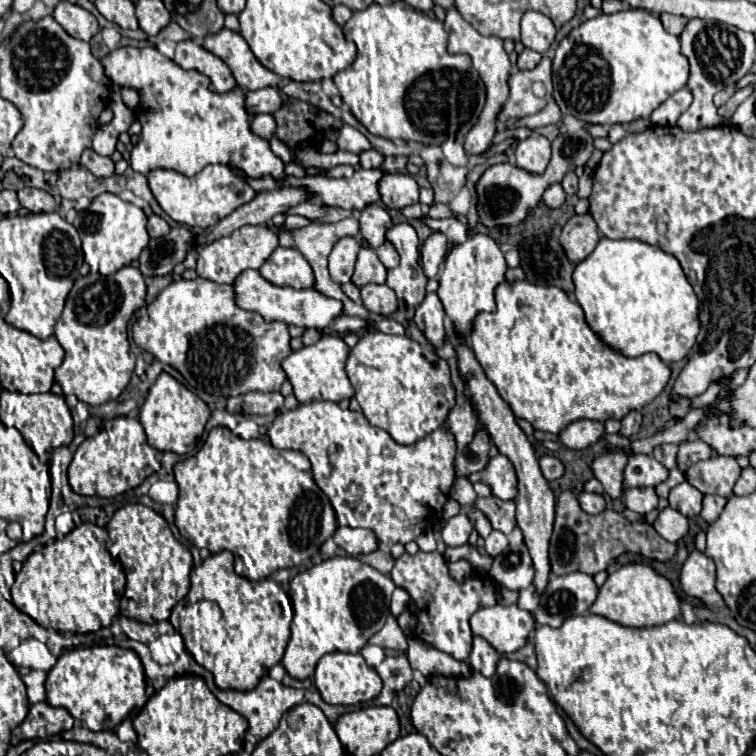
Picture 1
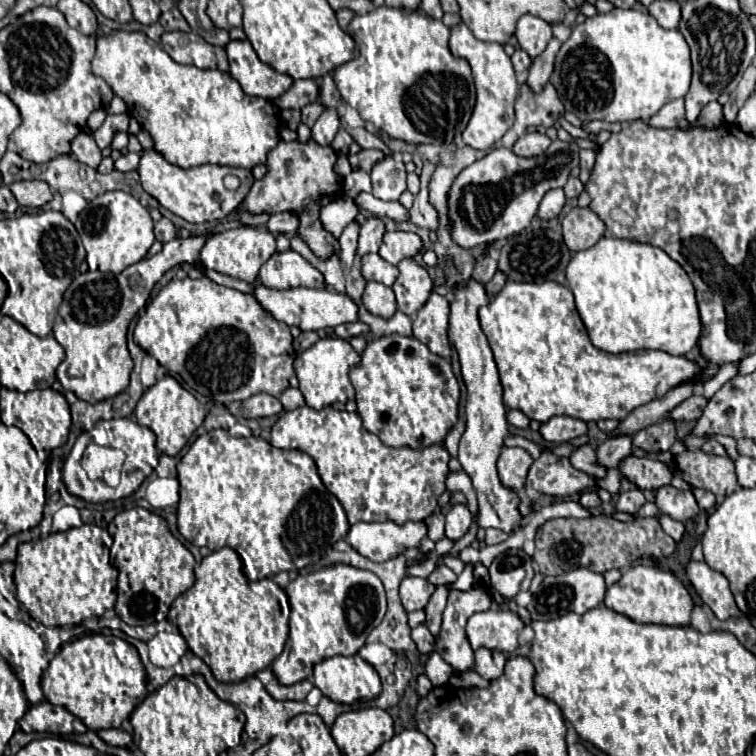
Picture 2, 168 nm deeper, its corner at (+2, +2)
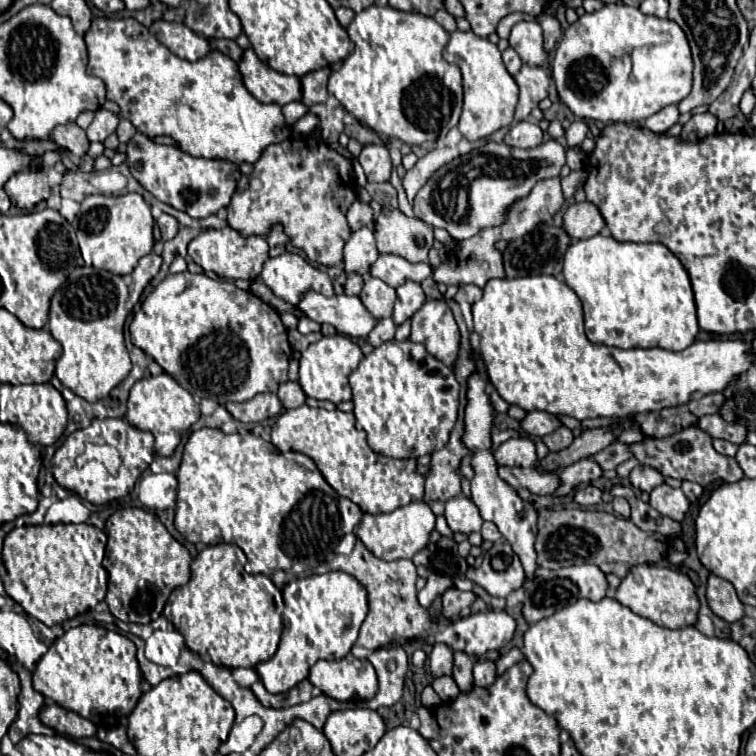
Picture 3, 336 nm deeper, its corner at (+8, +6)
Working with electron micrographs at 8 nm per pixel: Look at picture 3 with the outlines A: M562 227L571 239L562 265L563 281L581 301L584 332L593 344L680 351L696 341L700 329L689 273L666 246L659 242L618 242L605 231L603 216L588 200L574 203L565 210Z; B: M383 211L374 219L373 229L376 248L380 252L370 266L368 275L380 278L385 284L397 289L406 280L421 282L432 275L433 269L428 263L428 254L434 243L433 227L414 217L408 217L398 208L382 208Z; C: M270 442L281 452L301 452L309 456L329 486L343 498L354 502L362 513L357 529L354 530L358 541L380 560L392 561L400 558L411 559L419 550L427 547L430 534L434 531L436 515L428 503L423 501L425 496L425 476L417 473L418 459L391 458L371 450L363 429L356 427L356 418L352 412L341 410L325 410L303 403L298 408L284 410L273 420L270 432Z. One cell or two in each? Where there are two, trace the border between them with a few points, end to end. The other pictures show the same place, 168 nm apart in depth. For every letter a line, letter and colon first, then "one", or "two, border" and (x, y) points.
A: two, border (605, 231), (585, 239), (571, 240)
B: two, border (380, 254), (393, 253), (414, 262), (426, 261)
C: two, border (422, 501), (411, 501), (388, 512), (364, 513), (362, 515)

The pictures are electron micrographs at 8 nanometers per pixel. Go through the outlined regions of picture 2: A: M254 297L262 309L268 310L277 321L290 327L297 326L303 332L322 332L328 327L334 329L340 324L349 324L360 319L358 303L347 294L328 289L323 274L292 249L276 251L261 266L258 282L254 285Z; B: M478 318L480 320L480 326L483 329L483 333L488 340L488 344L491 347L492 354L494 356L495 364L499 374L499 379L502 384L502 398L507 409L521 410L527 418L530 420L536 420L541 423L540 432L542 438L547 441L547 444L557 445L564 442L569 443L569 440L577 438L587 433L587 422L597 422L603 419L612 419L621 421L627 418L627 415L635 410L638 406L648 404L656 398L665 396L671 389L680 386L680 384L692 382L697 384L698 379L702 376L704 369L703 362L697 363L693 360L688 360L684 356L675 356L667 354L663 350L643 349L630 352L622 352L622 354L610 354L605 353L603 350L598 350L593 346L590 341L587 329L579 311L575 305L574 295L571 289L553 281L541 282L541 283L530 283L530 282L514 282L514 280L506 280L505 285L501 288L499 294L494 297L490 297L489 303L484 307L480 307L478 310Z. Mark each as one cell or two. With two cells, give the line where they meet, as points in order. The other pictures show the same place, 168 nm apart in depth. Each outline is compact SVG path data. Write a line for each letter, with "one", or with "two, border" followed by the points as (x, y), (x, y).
A: two, border (258, 282), (272, 289), (287, 289), (297, 285), (318, 288), (326, 287)
B: two, border (541, 423), (553, 415), (568, 415), (582, 419), (586, 423)

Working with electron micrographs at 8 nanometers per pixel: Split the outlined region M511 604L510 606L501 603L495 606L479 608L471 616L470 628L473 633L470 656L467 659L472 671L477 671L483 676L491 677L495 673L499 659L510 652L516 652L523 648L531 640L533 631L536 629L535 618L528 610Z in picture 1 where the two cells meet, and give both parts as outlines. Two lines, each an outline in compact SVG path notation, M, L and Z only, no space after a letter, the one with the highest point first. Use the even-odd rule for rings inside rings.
M517 605L479 608L470 619L473 635L487 640L502 656L523 648L533 636L536 621L530 611Z
M473 635L471 652L467 659L472 671L491 677L495 673L500 658L502 658L502 655L499 655L487 640L481 638L481 636Z

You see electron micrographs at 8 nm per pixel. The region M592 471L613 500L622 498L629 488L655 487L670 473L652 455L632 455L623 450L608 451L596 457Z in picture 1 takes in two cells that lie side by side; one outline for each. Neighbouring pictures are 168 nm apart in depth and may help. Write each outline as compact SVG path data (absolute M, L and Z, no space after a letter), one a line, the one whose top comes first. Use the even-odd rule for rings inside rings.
M623 450L608 451L592 461L594 477L602 484L604 492L613 500L619 500L626 492L623 476L627 461L628 454Z
M628 454L627 466L624 468L623 483L626 489L634 487L655 487L669 475L663 465L652 455Z

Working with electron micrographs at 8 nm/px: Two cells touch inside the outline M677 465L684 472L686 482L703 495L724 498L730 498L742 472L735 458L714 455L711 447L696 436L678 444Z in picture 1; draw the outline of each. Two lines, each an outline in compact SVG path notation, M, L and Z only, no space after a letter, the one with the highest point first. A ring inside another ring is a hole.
M693 436L692 439L687 439L687 441L682 444L678 444L677 453L677 465L681 472L685 472L691 467L695 462L700 462L700 460L707 460L714 456L713 450L709 445L705 444L698 437Z
M714 455L707 460L695 462L684 472L686 482L695 486L703 495L719 495L730 498L740 478L741 466L731 456Z

